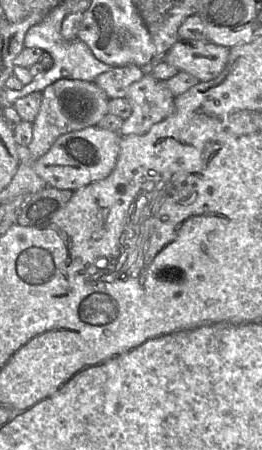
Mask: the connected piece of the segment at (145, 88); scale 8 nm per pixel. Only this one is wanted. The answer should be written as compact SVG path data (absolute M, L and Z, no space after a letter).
M145 74L131 84L125 96L132 113L124 120L119 133L121 136L145 134L154 124L170 116L175 110L175 97L166 81Z

